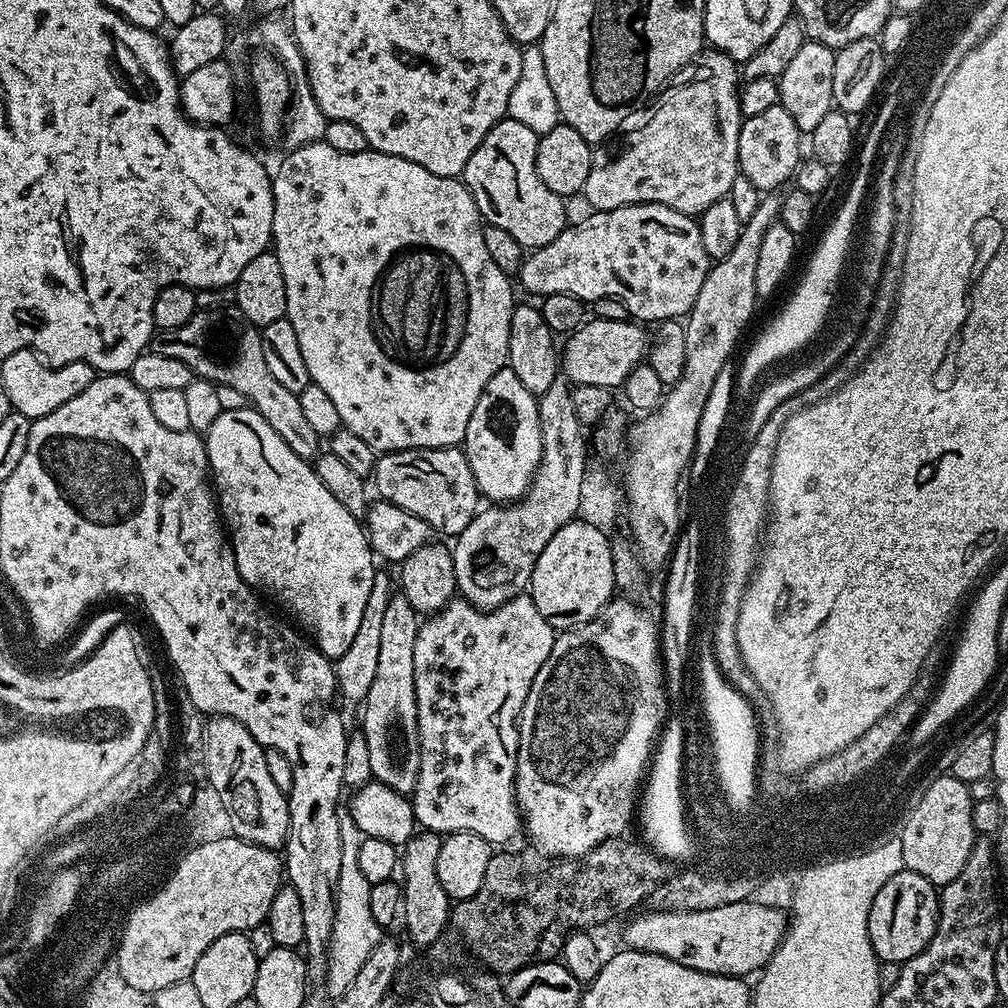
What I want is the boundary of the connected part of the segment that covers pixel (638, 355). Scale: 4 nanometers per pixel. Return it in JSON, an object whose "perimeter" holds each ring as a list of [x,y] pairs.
{"perimeter":[[[592,318],[581,323],[562,344],[562,372],[573,385],[593,384],[616,390],[646,356],[646,332],[639,323],[628,320]]]}

